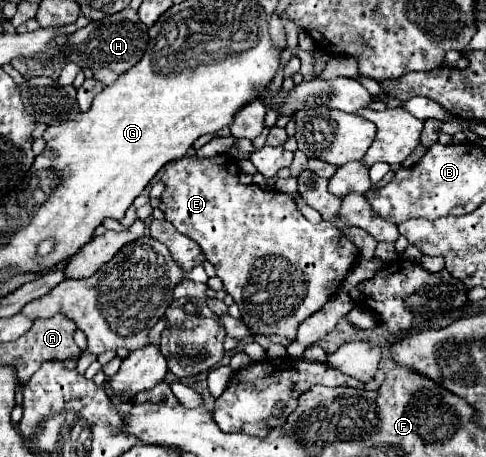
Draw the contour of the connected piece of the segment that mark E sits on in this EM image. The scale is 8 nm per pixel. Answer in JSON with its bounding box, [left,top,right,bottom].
[161,154,359,340]

